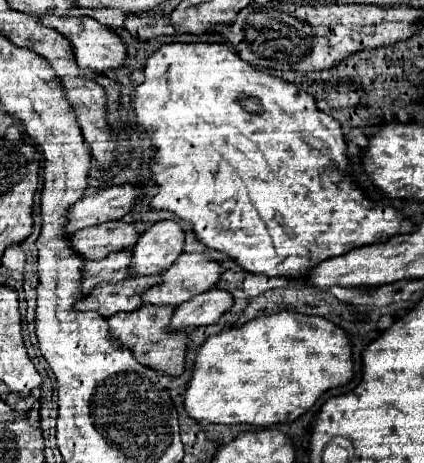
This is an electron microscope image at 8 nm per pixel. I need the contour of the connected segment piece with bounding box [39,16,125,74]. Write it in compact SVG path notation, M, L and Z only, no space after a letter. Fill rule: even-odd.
M41 16L41 24L55 28L59 34L63 34L75 52L75 60L79 68L91 70L95 74L103 74L105 70L115 70L123 66L125 60L125 44L117 34L113 34L107 26L101 26L97 20L89 16Z

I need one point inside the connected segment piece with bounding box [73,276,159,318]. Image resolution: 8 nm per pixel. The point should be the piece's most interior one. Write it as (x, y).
(107, 299)

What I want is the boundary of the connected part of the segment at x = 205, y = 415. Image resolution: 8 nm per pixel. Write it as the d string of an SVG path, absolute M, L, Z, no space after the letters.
M279 312L255 318L239 328L223 330L197 350L191 380L185 386L183 400L187 414L205 424L255 424L271 426L293 422L307 412L315 400L329 388L343 386L353 376L351 344L345 332L321 316L305 316L293 312Z

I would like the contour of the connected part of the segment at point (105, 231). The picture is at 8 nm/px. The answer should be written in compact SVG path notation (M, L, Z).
M123 220L105 222L99 226L83 228L75 232L69 242L71 248L77 252L79 258L85 262L99 262L107 258L111 252L127 250L137 242L139 234L135 232L135 226Z

